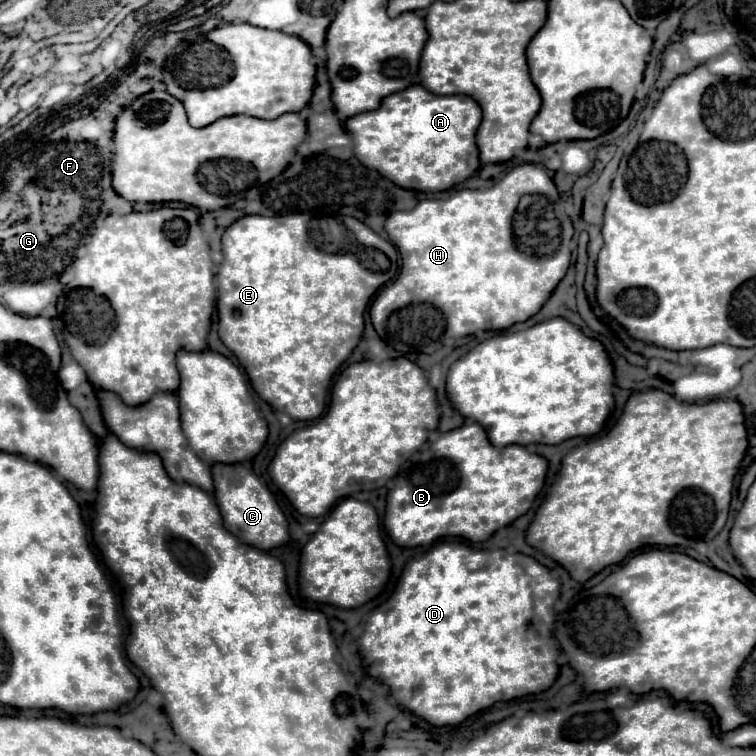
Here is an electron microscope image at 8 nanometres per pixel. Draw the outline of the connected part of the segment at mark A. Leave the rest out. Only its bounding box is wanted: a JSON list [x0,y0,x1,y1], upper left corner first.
[345,85,481,191]

